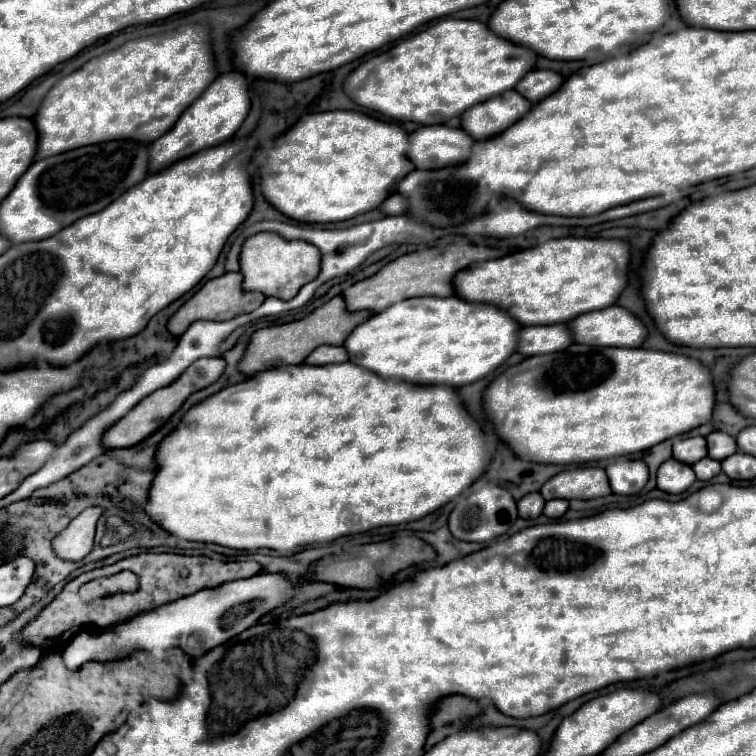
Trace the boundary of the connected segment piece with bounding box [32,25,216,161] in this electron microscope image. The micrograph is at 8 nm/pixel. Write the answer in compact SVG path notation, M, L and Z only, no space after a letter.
M184 25L172 33L128 41L110 53L90 59L80 71L74 71L72 75L60 79L48 91L38 113L32 119L38 131L38 151L34 155L34 161L114 139L152 143L162 137L162 133L172 129L182 111L194 99L198 99L214 79L216 69L208 43L208 31L202 25Z

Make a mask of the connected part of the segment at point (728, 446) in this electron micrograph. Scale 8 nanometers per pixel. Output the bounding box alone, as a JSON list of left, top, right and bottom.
[706,431,738,461]

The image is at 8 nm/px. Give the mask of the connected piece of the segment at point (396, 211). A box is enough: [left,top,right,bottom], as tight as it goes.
[378,193,406,215]

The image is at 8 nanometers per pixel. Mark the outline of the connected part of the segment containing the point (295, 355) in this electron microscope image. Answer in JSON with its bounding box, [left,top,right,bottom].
[240,295,370,375]

